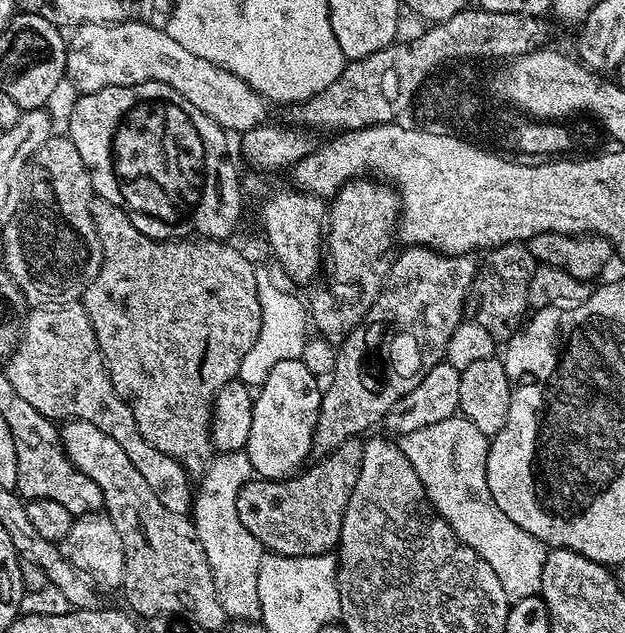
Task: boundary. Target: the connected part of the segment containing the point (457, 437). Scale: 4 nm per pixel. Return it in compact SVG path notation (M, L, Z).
M457 415L450 419L442 419L442 423L430 423L430 427L422 427L413 433L405 433L398 441L400 450L410 461L410 467L418 473L418 479L424 488L427 504L432 504L435 512L458 535L458 539L466 547L478 551L494 575L502 583L502 591L506 591L509 602L527 597L535 597L542 587L542 567L546 567L546 555L548 549L533 533L522 531L510 515L502 512L502 507L494 503L494 495L490 491L490 483L486 483L486 459L488 458L488 446L490 439L474 423L470 423L463 415Z

